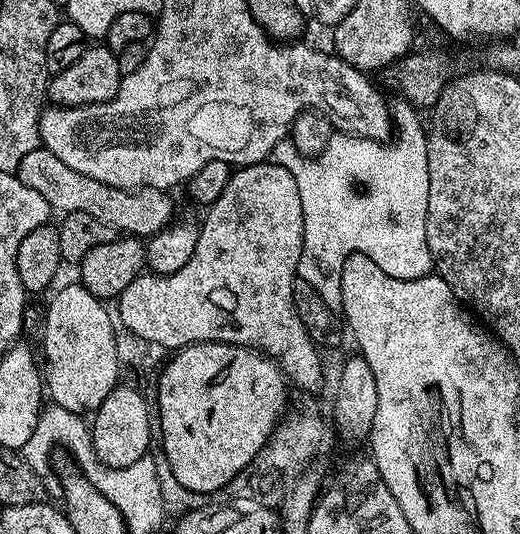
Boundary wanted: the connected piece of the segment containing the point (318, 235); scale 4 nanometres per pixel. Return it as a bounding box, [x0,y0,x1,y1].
[271,101,434,312]

